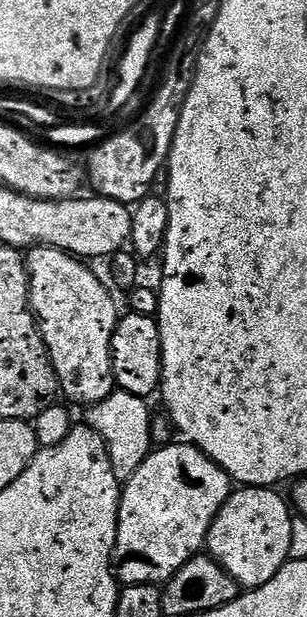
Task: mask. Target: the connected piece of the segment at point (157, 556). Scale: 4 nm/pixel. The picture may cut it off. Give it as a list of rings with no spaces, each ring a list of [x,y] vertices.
[[[179,444],[180,446],[164,446],[153,449],[147,460],[138,468],[138,472],[134,472],[134,476],[127,479],[123,483],[122,493],[120,496],[120,523],[118,524],[118,532],[116,533],[116,553],[115,561],[118,565],[115,567],[114,573],[124,586],[133,586],[134,584],[163,584],[176,575],[176,573],[187,564],[190,559],[197,557],[205,549],[208,541],[208,533],[212,527],[212,522],[218,516],[218,512],[226,504],[226,500],[234,493],[234,483],[228,474],[217,464],[212,458],[207,458],[200,449],[191,444]]]

